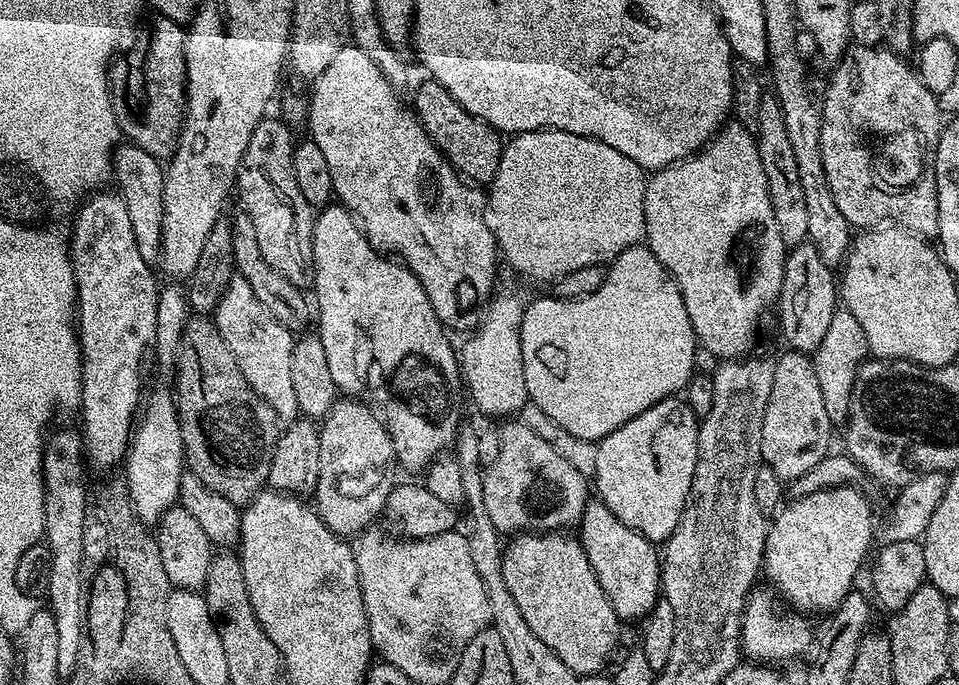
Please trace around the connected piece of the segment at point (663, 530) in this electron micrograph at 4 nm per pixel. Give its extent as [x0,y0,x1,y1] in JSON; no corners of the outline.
[594,398,700,542]

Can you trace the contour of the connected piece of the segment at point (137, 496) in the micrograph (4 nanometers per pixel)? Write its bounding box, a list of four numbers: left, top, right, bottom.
[122,391,186,526]

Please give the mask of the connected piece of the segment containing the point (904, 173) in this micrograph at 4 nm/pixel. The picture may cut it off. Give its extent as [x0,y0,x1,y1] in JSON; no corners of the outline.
[822,45,942,238]

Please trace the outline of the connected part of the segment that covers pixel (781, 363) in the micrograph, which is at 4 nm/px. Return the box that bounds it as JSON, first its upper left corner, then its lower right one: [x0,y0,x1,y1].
[761,350,834,480]

